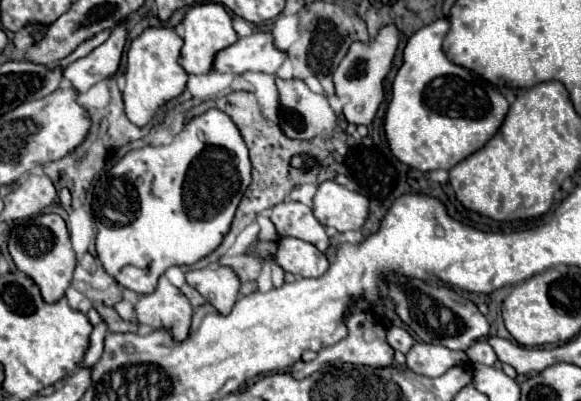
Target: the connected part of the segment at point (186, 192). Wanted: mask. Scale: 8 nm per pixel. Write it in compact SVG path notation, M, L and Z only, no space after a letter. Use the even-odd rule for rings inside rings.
M217 108L189 120L167 146L143 146L127 152L95 186L95 196L99 196L93 202L93 216L99 228L97 256L105 272L137 294L151 294L157 278L169 266L191 266L223 242L249 184L251 162L247 146L235 122Z

